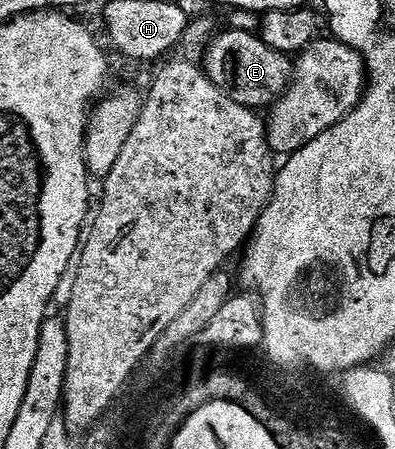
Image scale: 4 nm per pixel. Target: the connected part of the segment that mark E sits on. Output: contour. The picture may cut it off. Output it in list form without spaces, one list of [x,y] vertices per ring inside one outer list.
[[[230,29],[223,31],[222,35],[220,33],[214,34],[208,40],[209,52],[206,53],[205,60],[203,60],[205,74],[209,76],[210,81],[216,87],[223,87],[230,92],[233,100],[237,103],[242,103],[243,106],[250,109],[272,108],[273,104],[289,90],[293,77],[293,63],[290,56],[284,55],[281,51],[271,49],[262,41],[260,34],[252,31],[237,32]]]

